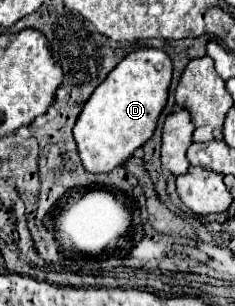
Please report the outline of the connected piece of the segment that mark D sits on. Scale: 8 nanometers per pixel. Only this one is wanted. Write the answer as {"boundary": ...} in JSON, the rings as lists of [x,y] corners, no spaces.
{"boundary":[[[140,48],[132,54],[128,54],[124,58],[124,62],[120,62],[120,66],[116,66],[116,70],[112,70],[112,74],[108,74],[108,78],[92,92],[92,98],[84,104],[84,110],[80,112],[76,126],[74,126],[74,140],[76,140],[84,170],[88,170],[88,172],[114,170],[116,166],[126,162],[134,154],[134,150],[140,148],[154,134],[156,120],[168,100],[170,78],[172,78],[172,62],[170,62],[168,54],[164,54],[162,50],[156,50],[156,48]]]}

